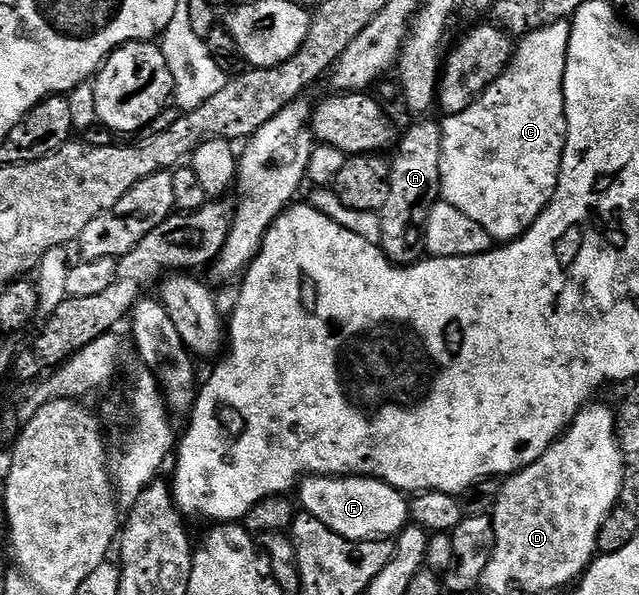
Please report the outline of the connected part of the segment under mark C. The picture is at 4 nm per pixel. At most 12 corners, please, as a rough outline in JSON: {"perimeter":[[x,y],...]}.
{"perimeter":[[569,21],[441,119],[441,201],[505,244],[566,143]]}

